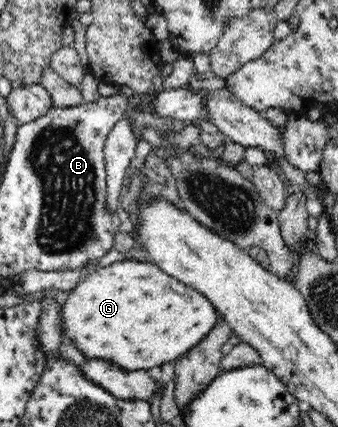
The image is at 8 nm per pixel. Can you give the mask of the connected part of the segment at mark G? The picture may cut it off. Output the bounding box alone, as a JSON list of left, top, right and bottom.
[61,260,219,371]

